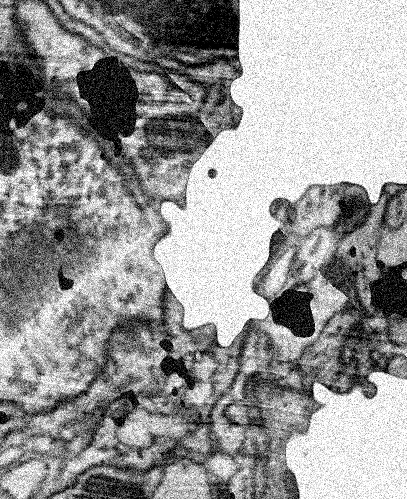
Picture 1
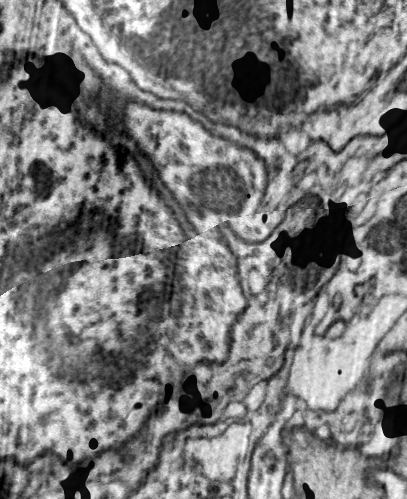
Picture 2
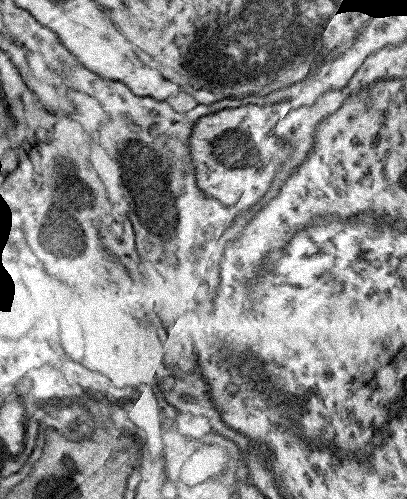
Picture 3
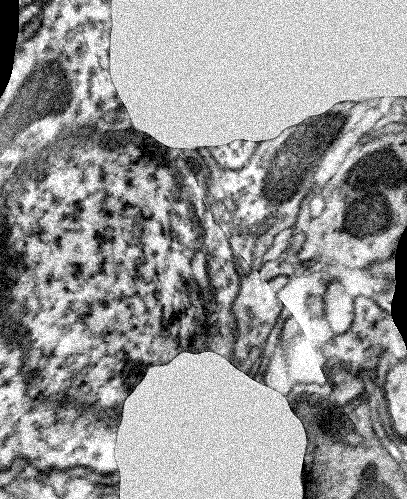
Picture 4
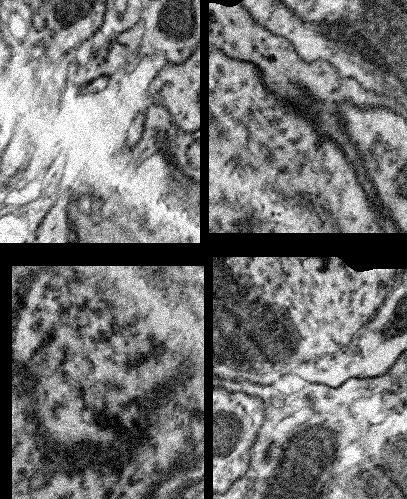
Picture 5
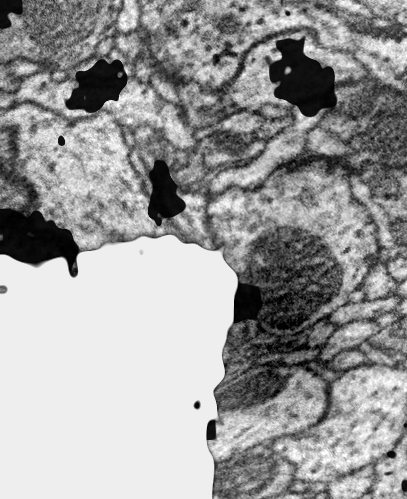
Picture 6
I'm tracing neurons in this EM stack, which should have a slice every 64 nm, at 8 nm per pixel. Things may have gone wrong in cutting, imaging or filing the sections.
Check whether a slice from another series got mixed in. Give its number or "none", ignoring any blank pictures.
6

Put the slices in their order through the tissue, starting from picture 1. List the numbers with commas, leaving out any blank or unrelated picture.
1, 2, 5, 3, 4

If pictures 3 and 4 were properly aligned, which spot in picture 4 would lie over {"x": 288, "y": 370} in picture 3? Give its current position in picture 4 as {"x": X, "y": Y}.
{"x": 144, "y": 334}

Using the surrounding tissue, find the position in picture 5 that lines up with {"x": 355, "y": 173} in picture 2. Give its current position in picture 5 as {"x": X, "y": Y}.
{"x": 361, "y": 406}

